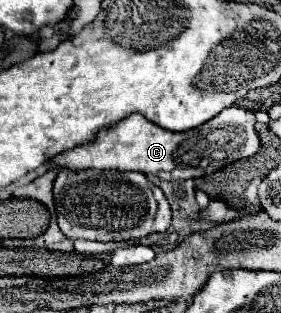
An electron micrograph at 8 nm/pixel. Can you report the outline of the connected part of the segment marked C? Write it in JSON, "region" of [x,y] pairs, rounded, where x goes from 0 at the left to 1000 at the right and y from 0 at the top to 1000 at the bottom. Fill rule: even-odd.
{"region":[[[811,342],[776,374],[733,387],[726,399],[619,425],[534,393],[505,367],[463,367],[406,412],[370,412],[349,425],[335,457],[285,463],[242,489],[192,502],[199,534],[242,540],[427,540],[427,546],[505,546],[541,553],[584,578],[612,572],[690,572],[783,546],[811,521],[883,508],[925,489],[932,457],[911,419],[911,374],[897,355],[861,342]]]}

